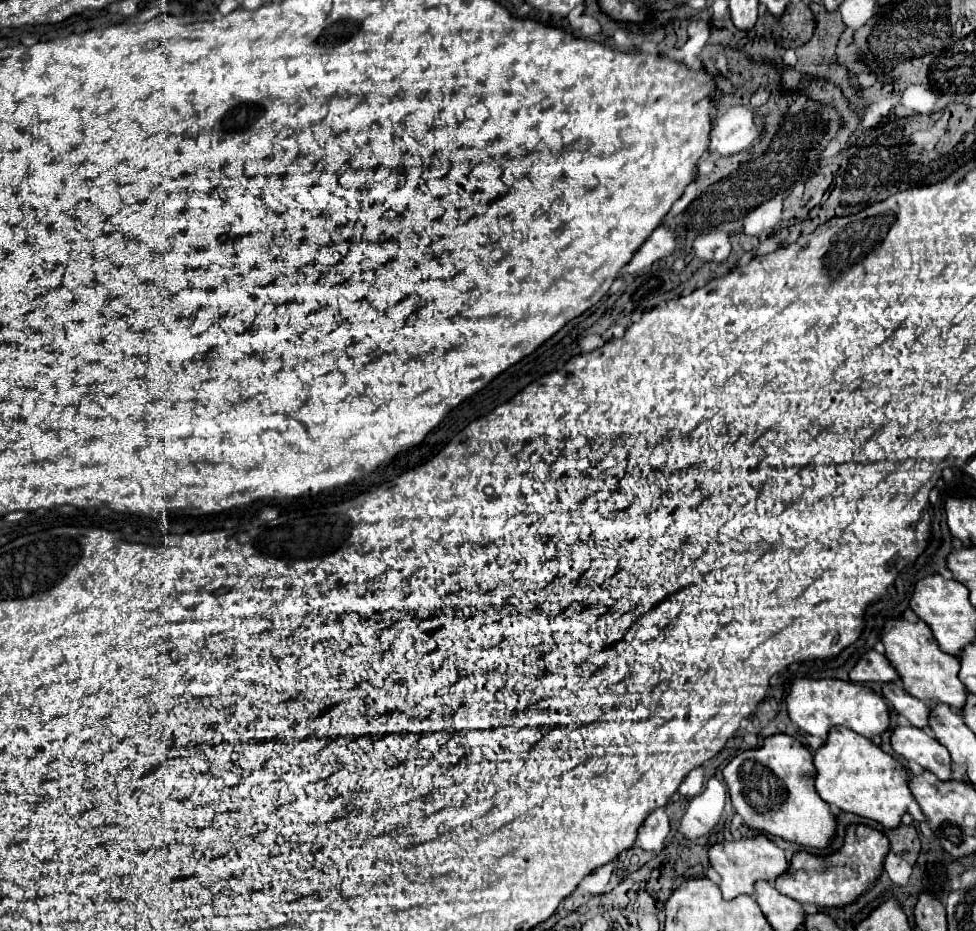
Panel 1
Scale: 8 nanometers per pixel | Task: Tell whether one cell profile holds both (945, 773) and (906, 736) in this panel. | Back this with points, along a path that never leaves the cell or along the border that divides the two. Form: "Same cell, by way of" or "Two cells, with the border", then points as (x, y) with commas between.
Same cell, by way of (934, 764), (923, 741)

